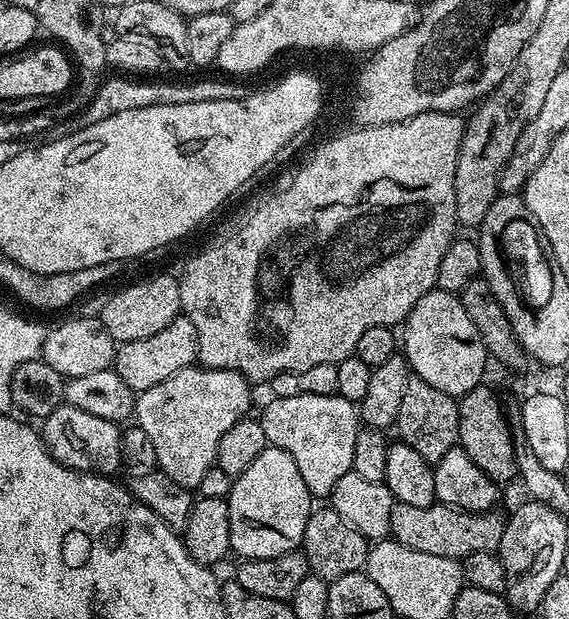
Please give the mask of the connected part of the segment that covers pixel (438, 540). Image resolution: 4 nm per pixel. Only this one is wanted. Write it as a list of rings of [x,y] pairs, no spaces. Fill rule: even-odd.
[[[438,501],[432,507],[425,509],[417,505],[396,503],[391,514],[390,538],[421,553],[433,553],[436,557],[449,557],[462,561],[468,559],[473,553],[498,552],[505,519],[497,512],[498,510],[495,509],[461,511],[457,507],[449,507]]]

